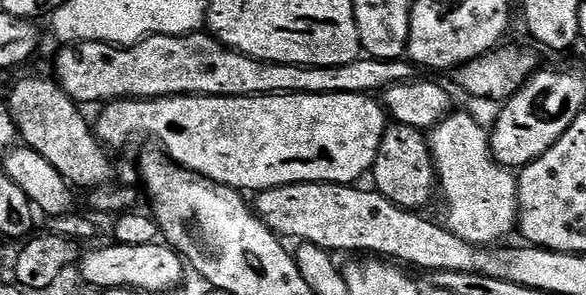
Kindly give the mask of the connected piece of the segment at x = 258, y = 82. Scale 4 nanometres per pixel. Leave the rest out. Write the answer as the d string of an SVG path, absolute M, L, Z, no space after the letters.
M206 32L192 34L157 34L134 46L109 46L103 42L76 42L61 47L54 66L58 69L56 81L68 97L79 104L98 102L109 104L123 98L149 100L179 96L207 98L256 98L260 94L368 94L377 95L390 86L409 82L416 70L409 61L378 59L363 56L343 66L285 66L275 62L261 62L238 54L222 45Z

